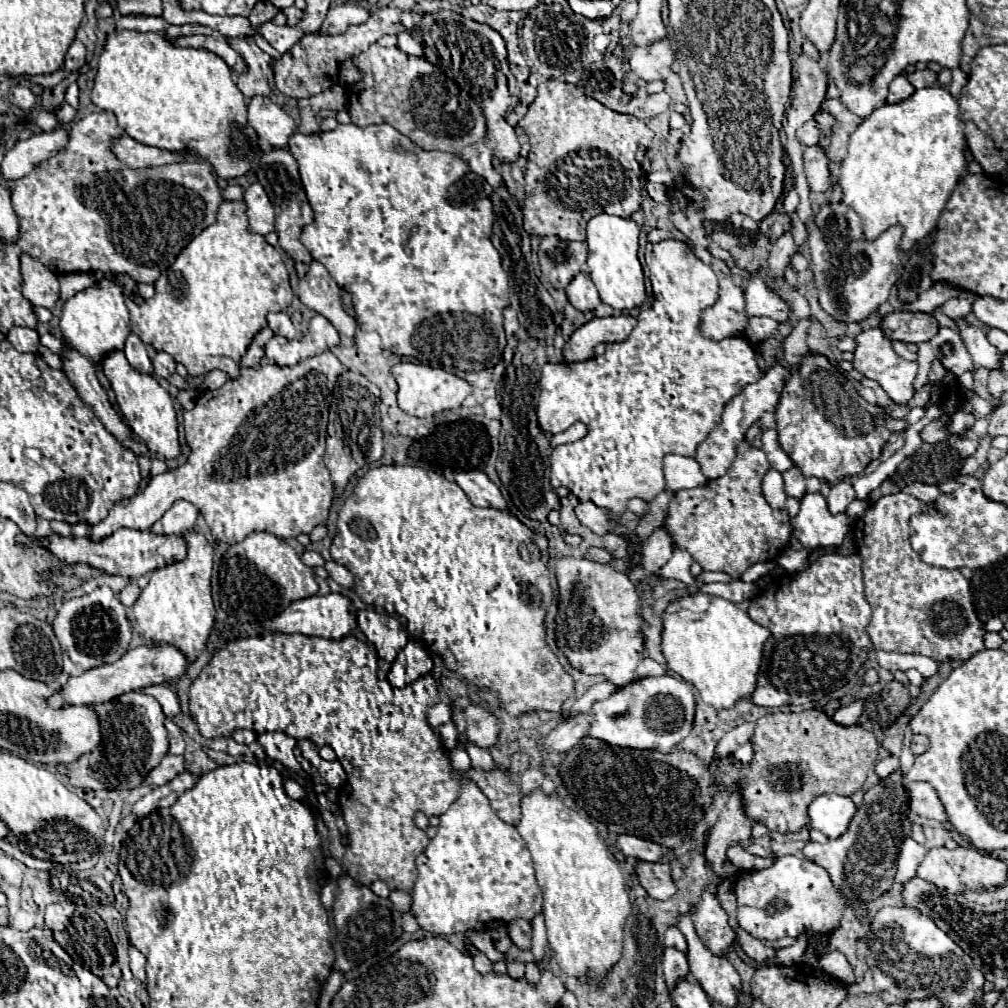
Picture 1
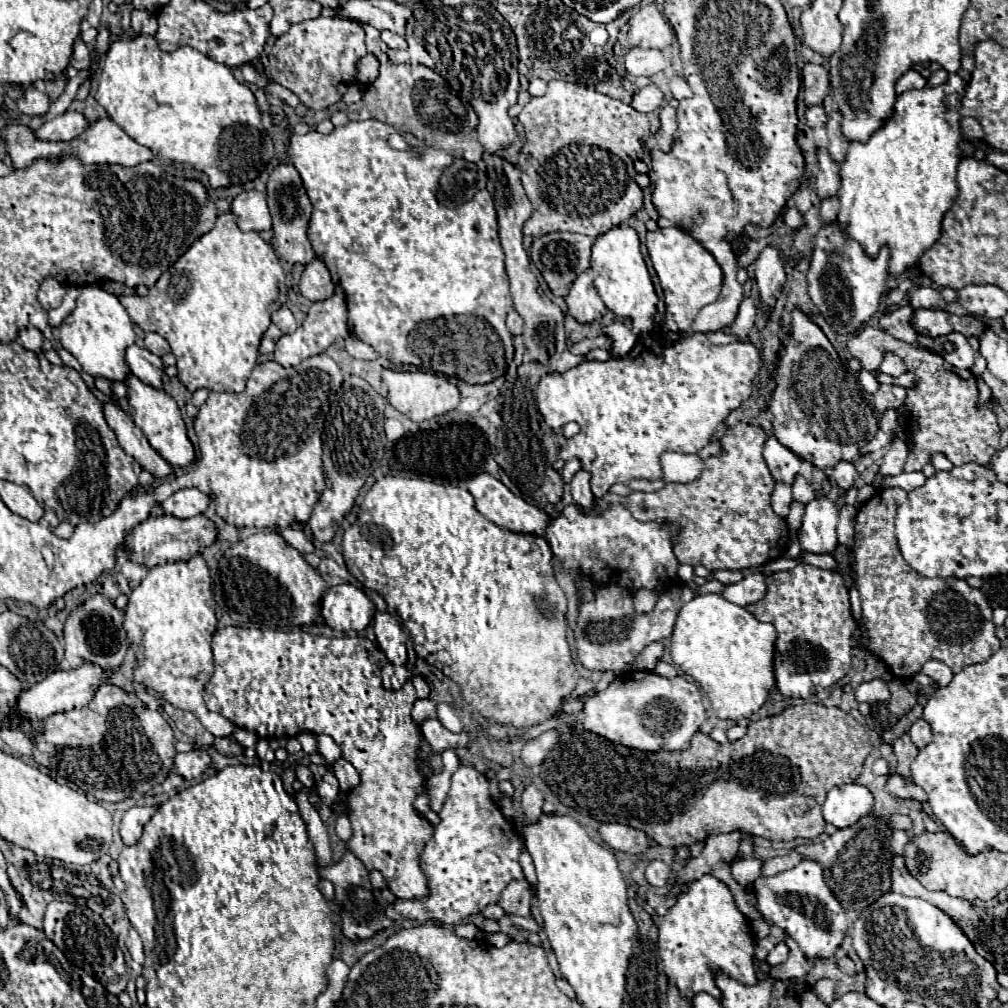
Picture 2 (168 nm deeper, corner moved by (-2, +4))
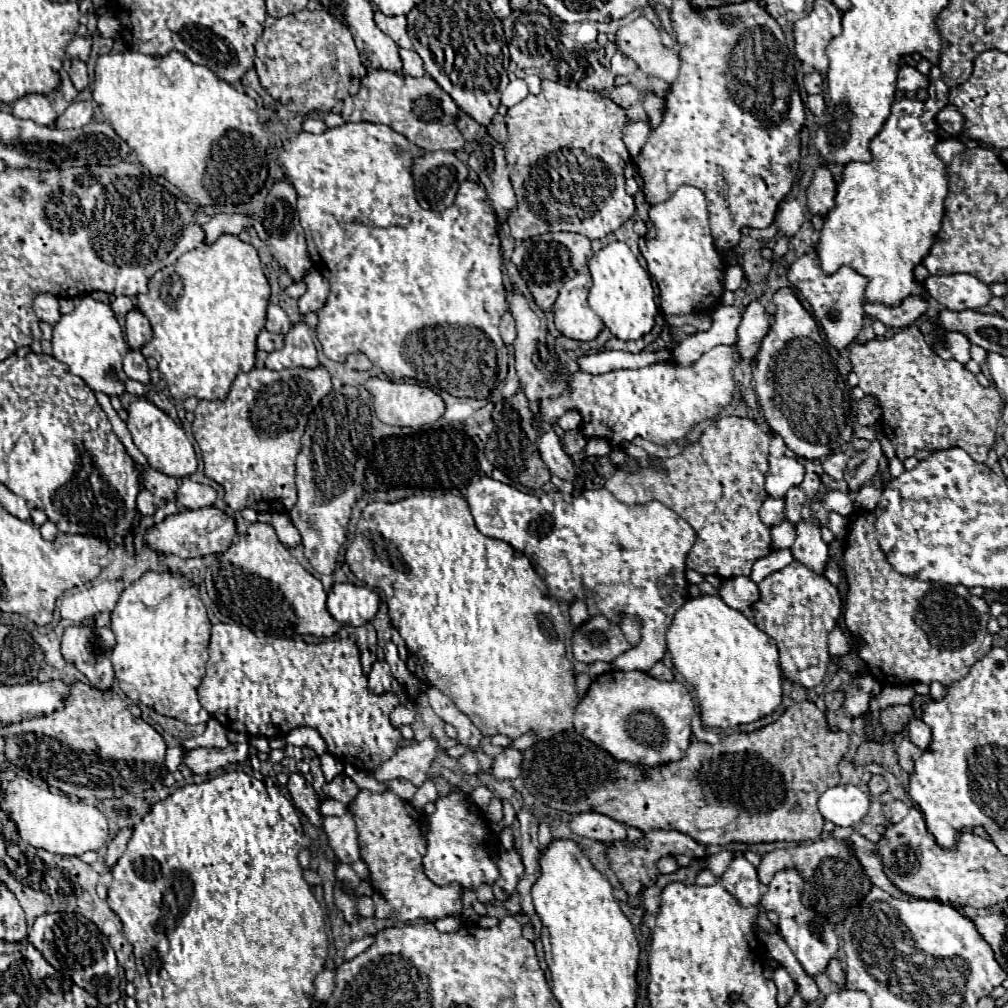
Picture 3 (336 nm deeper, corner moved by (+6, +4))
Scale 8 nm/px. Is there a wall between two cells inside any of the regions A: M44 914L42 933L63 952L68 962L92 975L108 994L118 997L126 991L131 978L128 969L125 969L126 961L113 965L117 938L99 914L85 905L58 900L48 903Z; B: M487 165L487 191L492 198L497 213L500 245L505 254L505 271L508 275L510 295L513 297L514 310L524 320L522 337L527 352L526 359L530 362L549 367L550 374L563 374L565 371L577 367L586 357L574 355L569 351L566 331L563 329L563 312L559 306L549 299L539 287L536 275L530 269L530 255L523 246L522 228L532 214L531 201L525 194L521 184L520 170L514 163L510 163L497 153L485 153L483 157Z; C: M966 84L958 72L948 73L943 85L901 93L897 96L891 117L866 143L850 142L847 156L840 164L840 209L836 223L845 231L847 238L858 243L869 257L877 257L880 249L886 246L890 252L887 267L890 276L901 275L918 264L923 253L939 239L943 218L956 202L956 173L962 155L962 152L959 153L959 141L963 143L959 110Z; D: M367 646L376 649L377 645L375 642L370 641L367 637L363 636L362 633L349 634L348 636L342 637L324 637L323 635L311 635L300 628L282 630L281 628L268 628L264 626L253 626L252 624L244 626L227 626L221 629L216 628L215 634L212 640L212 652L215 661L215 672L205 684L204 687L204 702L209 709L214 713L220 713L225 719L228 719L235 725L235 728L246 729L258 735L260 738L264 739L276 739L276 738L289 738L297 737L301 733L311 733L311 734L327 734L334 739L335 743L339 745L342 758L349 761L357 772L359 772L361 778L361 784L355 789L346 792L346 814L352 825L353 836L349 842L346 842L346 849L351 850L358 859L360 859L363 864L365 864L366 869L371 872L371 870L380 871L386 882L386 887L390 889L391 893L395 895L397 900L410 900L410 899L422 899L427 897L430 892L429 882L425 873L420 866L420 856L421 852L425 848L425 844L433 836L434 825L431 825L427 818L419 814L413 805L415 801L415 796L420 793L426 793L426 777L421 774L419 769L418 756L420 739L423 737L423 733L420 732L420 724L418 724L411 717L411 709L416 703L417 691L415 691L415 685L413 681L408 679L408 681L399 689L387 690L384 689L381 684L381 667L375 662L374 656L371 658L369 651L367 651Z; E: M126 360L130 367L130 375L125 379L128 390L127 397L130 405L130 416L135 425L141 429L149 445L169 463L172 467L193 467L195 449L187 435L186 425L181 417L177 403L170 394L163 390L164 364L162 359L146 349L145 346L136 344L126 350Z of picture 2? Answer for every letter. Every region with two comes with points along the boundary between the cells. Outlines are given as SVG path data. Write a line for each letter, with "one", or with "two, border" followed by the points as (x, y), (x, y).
A: one
B: one
C: one
D: one
E: two, border (130, 374), (134, 374), (140, 380), (162, 390)

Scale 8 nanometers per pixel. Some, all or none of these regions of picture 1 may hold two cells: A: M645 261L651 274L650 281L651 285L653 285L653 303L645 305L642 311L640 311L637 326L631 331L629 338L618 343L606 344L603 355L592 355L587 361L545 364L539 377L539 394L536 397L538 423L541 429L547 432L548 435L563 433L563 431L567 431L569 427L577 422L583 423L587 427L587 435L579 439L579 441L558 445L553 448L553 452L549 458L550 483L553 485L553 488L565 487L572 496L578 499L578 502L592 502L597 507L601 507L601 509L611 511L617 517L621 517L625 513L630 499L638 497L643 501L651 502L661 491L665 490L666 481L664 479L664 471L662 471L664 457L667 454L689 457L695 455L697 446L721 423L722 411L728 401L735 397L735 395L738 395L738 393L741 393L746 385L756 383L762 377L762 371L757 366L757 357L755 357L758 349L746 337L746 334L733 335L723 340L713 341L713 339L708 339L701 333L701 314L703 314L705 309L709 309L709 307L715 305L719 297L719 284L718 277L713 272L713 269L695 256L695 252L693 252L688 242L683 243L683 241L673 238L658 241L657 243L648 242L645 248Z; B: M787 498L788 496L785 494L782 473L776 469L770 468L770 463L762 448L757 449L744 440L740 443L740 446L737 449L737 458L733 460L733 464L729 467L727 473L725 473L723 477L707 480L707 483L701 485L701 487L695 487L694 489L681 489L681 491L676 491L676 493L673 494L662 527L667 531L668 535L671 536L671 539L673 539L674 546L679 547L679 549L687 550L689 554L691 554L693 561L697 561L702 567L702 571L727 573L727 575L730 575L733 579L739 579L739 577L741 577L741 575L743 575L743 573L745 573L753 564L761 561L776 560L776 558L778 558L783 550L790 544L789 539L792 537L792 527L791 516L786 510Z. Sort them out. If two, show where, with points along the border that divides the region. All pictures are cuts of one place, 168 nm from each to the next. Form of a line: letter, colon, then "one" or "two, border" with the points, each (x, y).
A: one
B: two, border (769, 467), (761, 480), (762, 494), (764, 499), (773, 508), (785, 510)

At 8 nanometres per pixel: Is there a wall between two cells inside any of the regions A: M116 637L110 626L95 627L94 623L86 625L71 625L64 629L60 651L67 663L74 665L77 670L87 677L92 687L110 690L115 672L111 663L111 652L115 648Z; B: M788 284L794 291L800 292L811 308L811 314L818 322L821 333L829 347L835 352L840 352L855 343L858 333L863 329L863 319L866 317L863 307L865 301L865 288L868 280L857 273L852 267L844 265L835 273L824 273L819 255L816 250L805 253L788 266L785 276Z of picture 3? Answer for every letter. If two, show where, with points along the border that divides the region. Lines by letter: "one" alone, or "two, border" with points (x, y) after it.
A: one
B: one

